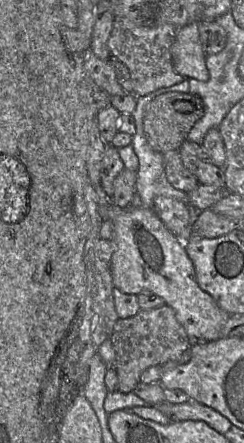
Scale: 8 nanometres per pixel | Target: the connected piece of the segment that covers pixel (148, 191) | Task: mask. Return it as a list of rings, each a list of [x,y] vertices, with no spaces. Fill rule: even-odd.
[[[155,92],[150,93],[145,96],[138,96],[137,97],[137,104],[135,110],[131,113],[136,126],[136,132],[132,136],[132,147],[134,149],[134,152],[136,153],[139,161],[139,167],[136,172],[137,174],[137,180],[136,180],[136,193],[140,198],[141,201],[141,207],[152,209],[154,205],[154,200],[159,196],[166,196],[173,199],[176,199],[178,201],[181,201],[183,204],[186,205],[188,211],[189,211],[189,223],[188,225],[183,229],[181,233],[178,235],[175,235],[178,237],[180,241],[188,241],[190,239],[192,227],[194,223],[196,222],[198,215],[201,211],[196,209],[193,205],[190,204],[187,193],[182,192],[180,190],[175,189],[167,180],[165,170],[164,170],[164,160],[163,160],[163,154],[160,154],[156,151],[153,151],[145,138],[144,130],[143,130],[143,117],[144,112],[147,107],[147,105],[155,98]]]

